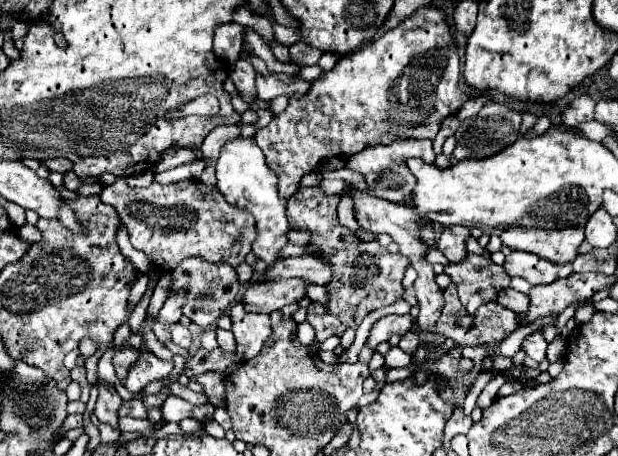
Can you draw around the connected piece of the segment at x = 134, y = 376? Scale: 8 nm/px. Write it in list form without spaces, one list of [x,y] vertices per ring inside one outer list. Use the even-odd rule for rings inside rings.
[[[143,342],[143,350],[139,352],[137,362],[129,368],[123,386],[125,386],[129,392],[139,392],[139,390],[143,390],[149,382],[159,380],[159,378],[165,378],[171,370],[173,370],[173,362],[159,360],[159,358],[145,346],[145,342]]]

